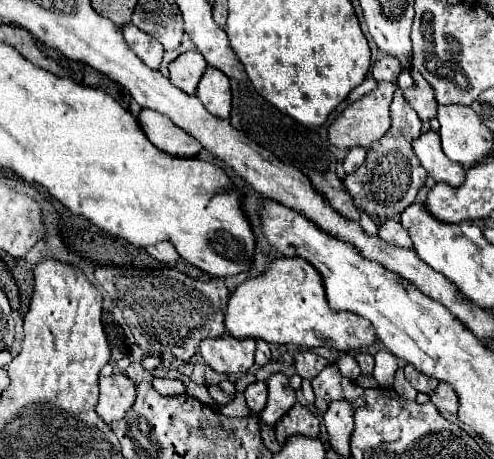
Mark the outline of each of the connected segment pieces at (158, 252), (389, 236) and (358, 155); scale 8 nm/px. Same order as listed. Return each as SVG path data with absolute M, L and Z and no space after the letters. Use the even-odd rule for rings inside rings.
M160 242L160 244L156 244L156 246L148 246L146 252L148 252L150 256L154 256L156 260L166 262L166 264L172 264L172 266L174 266L176 260L180 258L178 252L176 252L176 248L174 248L170 242Z
M388 218L384 220L382 224L378 224L378 236L394 246L404 246L404 248L410 248L412 246L412 240L408 236L408 232L402 228L400 222Z
M352 148L352 150L348 152L348 156L344 158L344 162L342 162L344 172L346 172L346 174L354 172L354 170L364 162L364 156L366 156L366 150L362 150L362 148Z

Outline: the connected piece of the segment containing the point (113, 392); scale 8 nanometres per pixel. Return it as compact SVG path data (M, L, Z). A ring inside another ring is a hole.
M114 372L112 376L100 376L100 400L96 404L96 412L104 422L122 420L124 414L136 400L134 382L122 374Z

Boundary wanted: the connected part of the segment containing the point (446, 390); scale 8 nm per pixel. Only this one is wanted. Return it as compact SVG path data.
M440 382L438 388L430 394L430 402L432 402L442 414L446 414L446 412L454 414L454 412L458 410L458 396L456 396L456 392L452 390L450 384L444 384L444 382Z

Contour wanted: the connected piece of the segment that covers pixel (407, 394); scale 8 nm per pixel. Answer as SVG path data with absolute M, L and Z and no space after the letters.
M398 368L398 372L396 372L396 378L394 378L394 388L404 396L404 398L408 398L408 400L416 400L416 390L410 386L410 382L404 378L404 372L402 372L402 368Z

